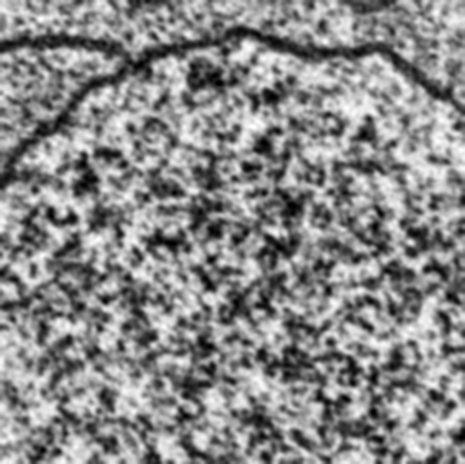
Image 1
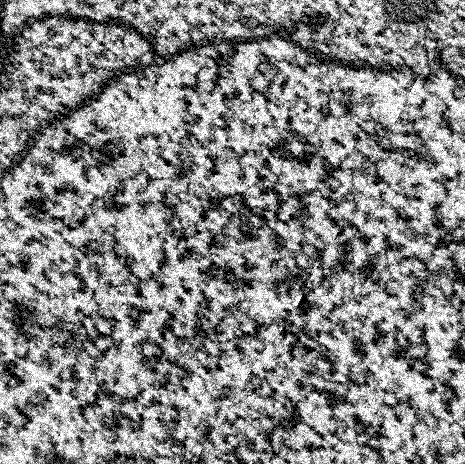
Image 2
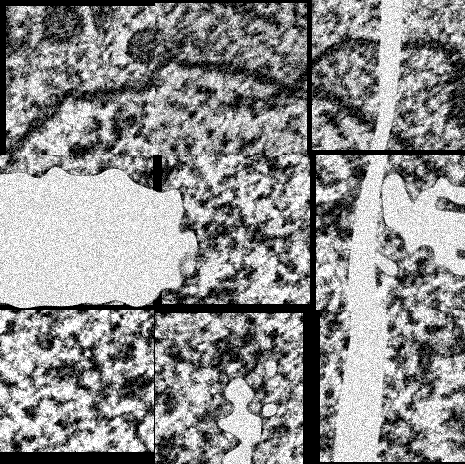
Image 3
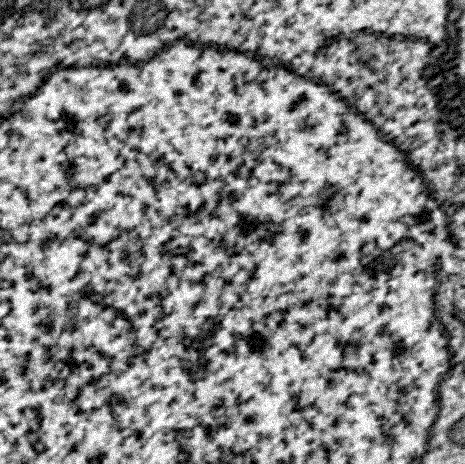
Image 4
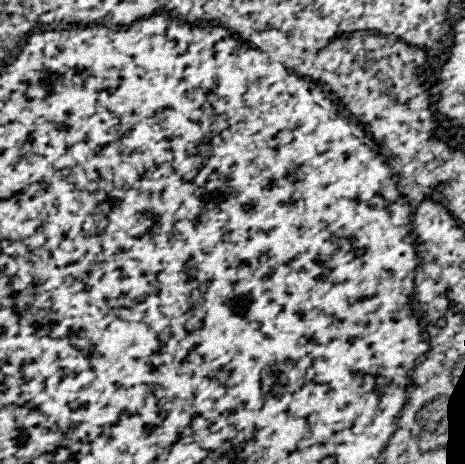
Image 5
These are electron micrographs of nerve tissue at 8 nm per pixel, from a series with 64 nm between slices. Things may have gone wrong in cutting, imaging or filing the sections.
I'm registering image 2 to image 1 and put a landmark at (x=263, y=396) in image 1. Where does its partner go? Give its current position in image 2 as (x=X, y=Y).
(x=266, y=368)

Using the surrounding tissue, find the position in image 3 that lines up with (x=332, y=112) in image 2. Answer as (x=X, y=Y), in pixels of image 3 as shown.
(x=136, y=136)

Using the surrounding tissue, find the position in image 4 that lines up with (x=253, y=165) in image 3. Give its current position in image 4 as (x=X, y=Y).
(x=253, y=152)

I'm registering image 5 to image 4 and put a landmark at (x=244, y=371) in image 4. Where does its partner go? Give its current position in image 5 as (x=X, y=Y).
(x=226, y=334)

